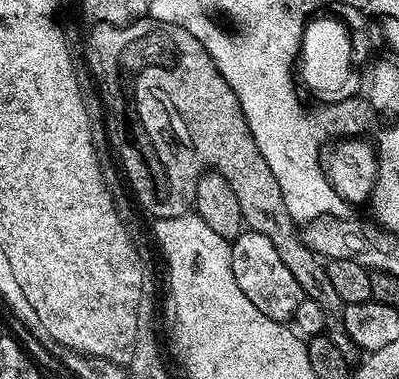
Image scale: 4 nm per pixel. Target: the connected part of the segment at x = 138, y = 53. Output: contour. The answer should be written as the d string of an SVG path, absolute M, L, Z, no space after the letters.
M151 18L123 26L93 23L91 27L84 52L104 99L112 148L124 167L135 203L156 220L186 216L196 203L196 187L205 172L211 170L226 178L242 206L245 225L274 242L274 250L282 254L282 262L302 286L305 297L322 308L324 332L330 342L342 350L342 358L355 361L358 349L346 334L345 304L334 291L321 257L304 244L297 221L286 210L286 198L278 190L278 178L266 166L266 158L250 134L234 90L202 42L182 26Z

